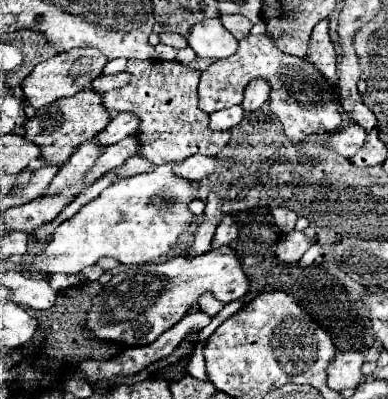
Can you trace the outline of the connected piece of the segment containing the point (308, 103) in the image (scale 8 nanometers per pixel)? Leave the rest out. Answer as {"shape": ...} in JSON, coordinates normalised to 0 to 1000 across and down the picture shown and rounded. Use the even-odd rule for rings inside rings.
{"shape":[[[642,85],[616,105],[616,125],[606,140],[549,155],[518,185],[513,271],[534,286],[549,286],[601,261],[621,261],[637,211],[662,195],[683,201],[698,216],[693,266],[719,301],[750,301],[760,321],[791,321],[791,331],[802,336],[832,336],[879,321],[884,291],[869,221],[832,201],[832,185],[812,170],[812,160],[791,155],[786,145],[719,130],[714,110],[698,105],[698,90],[688,85]]]}

